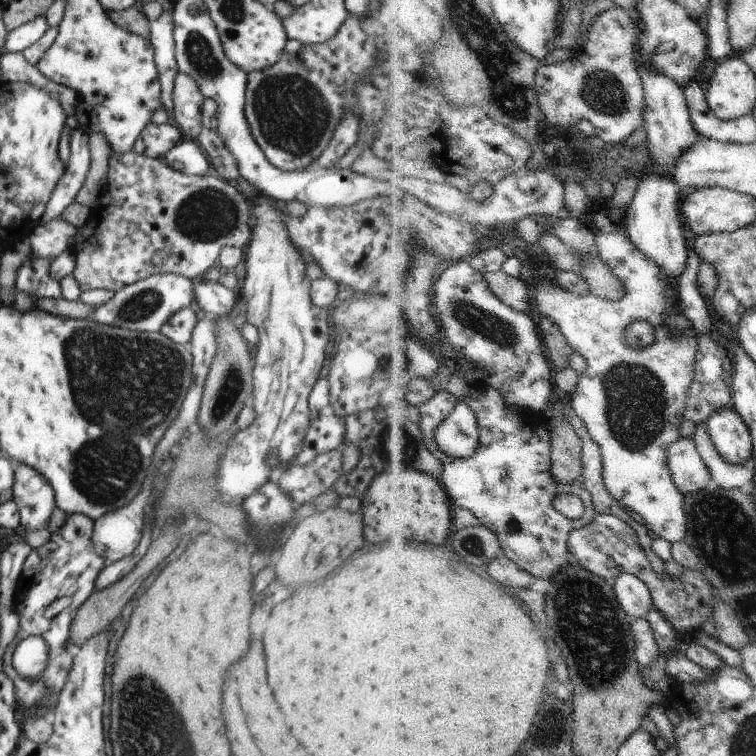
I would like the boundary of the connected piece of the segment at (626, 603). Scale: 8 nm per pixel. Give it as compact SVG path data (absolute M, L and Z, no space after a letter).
M622 574L614 584L622 606L632 617L648 618L654 608L652 589L634 574Z

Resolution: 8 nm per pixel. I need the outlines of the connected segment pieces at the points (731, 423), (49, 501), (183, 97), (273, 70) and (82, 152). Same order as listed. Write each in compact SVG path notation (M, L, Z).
M724 408L708 421L710 434L728 464L746 464L754 458L754 435L735 408Z
M14 464L13 501L20 516L19 533L47 526L56 506L55 494L46 478L26 464Z
M178 72L174 79L172 122L180 127L184 138L196 141L202 132L202 103L204 96L196 78Z
M354 14L344 20L334 38L322 44L302 44L298 40L288 39L278 62L266 70L247 73L244 116L250 126L250 134L270 164L281 171L304 170L328 148L346 110L350 110L356 118L361 118L358 98L355 96L356 86L360 82L372 80L374 76L402 76L410 64L409 53L402 45L395 47L389 38L374 29L366 19L362 20L362 17Z
M84 127L72 130L70 134L70 158L65 167L65 174L58 181L46 205L46 210L39 220L42 223L60 217L67 203L71 202L86 180L90 168L91 154L88 151L88 132Z

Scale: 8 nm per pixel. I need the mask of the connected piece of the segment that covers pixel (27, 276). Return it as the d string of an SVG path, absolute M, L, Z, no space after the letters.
M31 255L22 262L22 266L18 268L16 272L15 282L15 298L16 302L13 302L14 308L18 312L30 312L37 308L36 302L42 300L42 298L61 298L62 290L60 290L60 283L58 280L54 280L50 276L50 266L56 258L41 258L37 255Z

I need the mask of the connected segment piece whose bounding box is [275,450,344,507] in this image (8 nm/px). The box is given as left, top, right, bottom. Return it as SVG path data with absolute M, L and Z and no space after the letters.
M331 450L318 454L308 466L290 463L284 472L275 475L275 480L290 494L292 504L300 507L333 487L343 474L342 452Z

